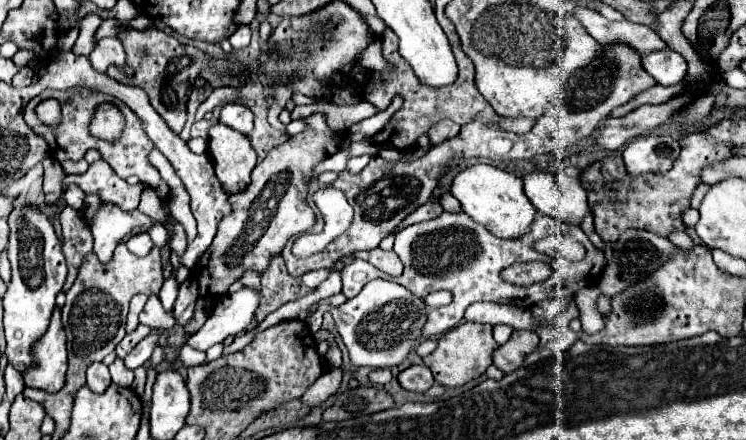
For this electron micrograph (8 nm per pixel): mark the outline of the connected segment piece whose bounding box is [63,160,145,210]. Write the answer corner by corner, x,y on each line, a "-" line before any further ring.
103,160
89,164
89,170
81,176
77,176
77,174
65,176
63,192
69,188
69,184
77,184
85,194
97,194
101,200
113,202
123,210
135,210
139,206
141,194
145,190
145,184
141,184
141,182
135,186
129,186

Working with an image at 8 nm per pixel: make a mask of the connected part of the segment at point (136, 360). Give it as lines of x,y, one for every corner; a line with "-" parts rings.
153,330
147,338
143,338
127,356
125,356
125,366
129,368
129,370
135,370
135,368
139,368
139,366
143,366
147,360
149,360
149,356
151,356
151,352
153,352
153,348
157,346
157,340
159,340
159,330

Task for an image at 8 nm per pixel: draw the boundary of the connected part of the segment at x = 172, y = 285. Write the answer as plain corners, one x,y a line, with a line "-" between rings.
171,276
169,280
165,280
161,292
157,294
159,300
161,300
161,304
163,304
163,308
165,308
167,312
171,312
171,308
173,308
173,304
175,304
175,298
177,298
177,292
179,292
179,286
177,286
175,278

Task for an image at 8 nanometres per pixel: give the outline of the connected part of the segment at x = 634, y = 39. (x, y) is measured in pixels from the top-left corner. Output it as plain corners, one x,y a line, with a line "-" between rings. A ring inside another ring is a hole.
575,8
575,16
583,22
587,32
603,46
609,44
629,44
635,48
641,56
647,56
655,50
665,50
667,44
657,36
657,32
649,30
643,24
633,24
629,20
621,22
607,22
599,12
593,12
589,8

